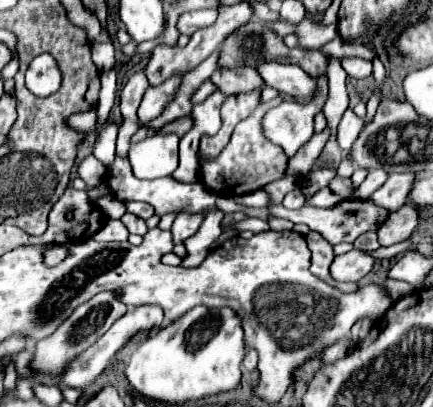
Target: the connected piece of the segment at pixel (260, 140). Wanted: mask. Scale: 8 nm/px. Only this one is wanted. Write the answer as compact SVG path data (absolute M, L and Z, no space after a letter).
M276 97L268 103L258 105L258 109L248 119L244 119L236 125L230 143L224 147L224 151L218 155L218 159L204 161L204 165L200 167L200 173L202 173L202 181L208 189L212 189L220 195L236 197L236 195L244 195L244 193L262 189L266 183L284 177L284 171L288 165L288 157L286 157L284 149L276 147L262 133L262 119L264 119L266 111L280 103L282 103L282 99Z

